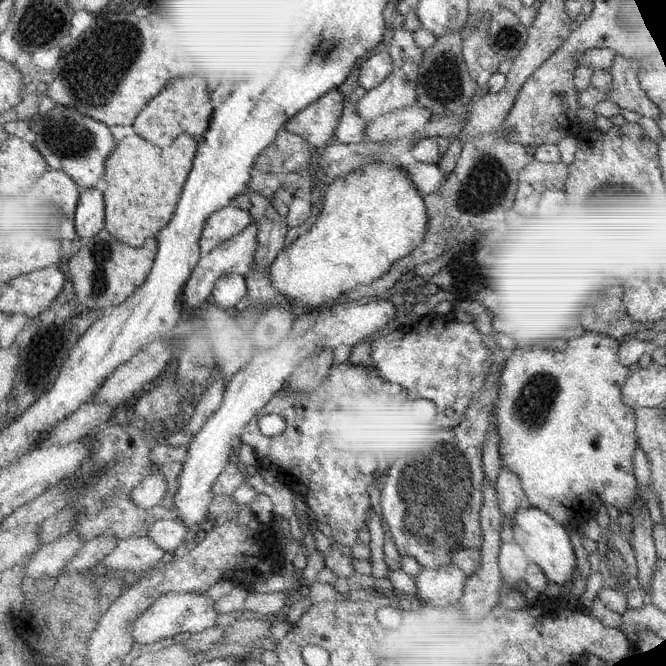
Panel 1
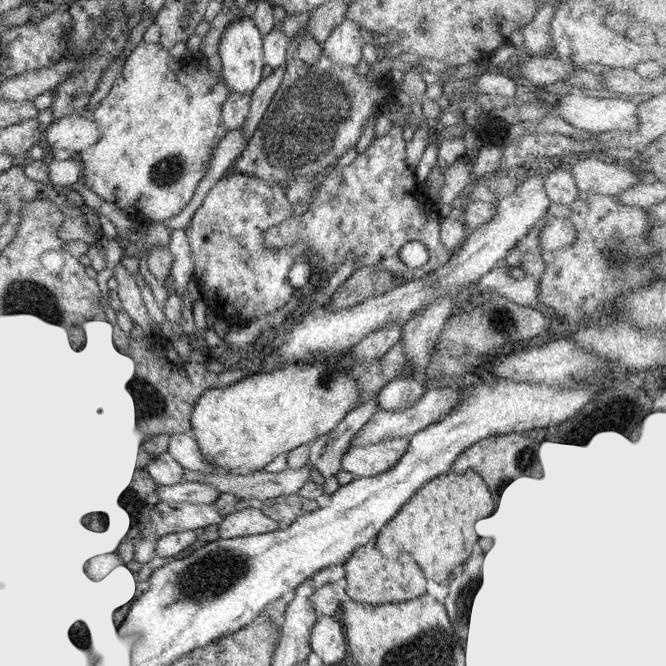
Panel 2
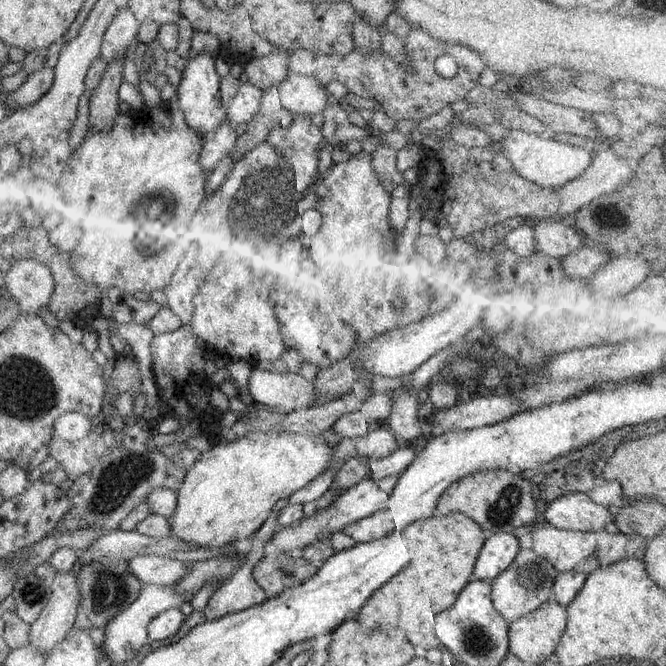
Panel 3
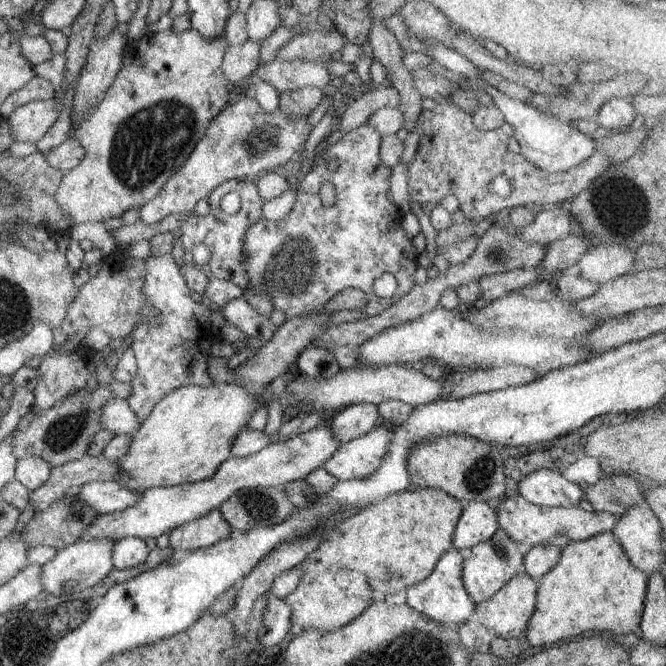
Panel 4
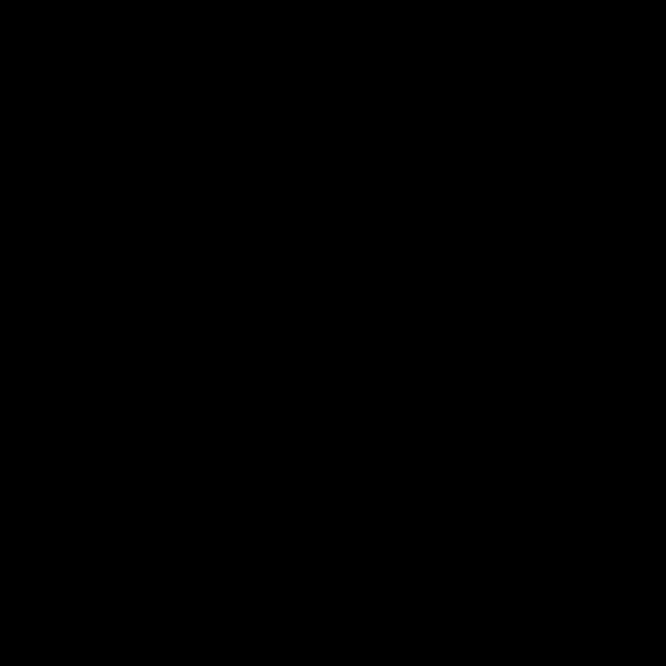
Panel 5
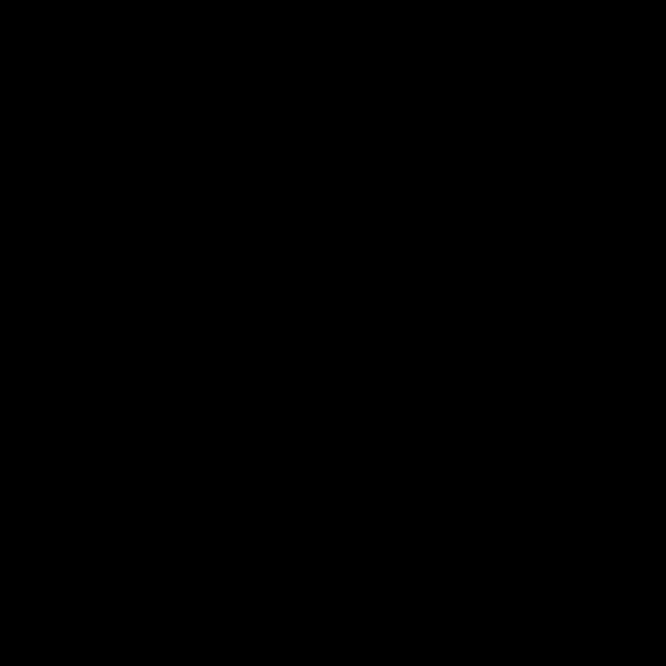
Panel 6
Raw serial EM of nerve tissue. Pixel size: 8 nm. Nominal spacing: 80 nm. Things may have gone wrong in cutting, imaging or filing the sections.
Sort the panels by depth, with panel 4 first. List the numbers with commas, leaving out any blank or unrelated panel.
4, 3, 1, 2

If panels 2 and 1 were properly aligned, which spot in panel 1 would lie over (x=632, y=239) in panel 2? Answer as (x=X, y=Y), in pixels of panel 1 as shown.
(x=75, y=516)

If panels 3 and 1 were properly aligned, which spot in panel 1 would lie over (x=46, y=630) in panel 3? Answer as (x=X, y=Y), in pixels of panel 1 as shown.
(x=482, y=14)

